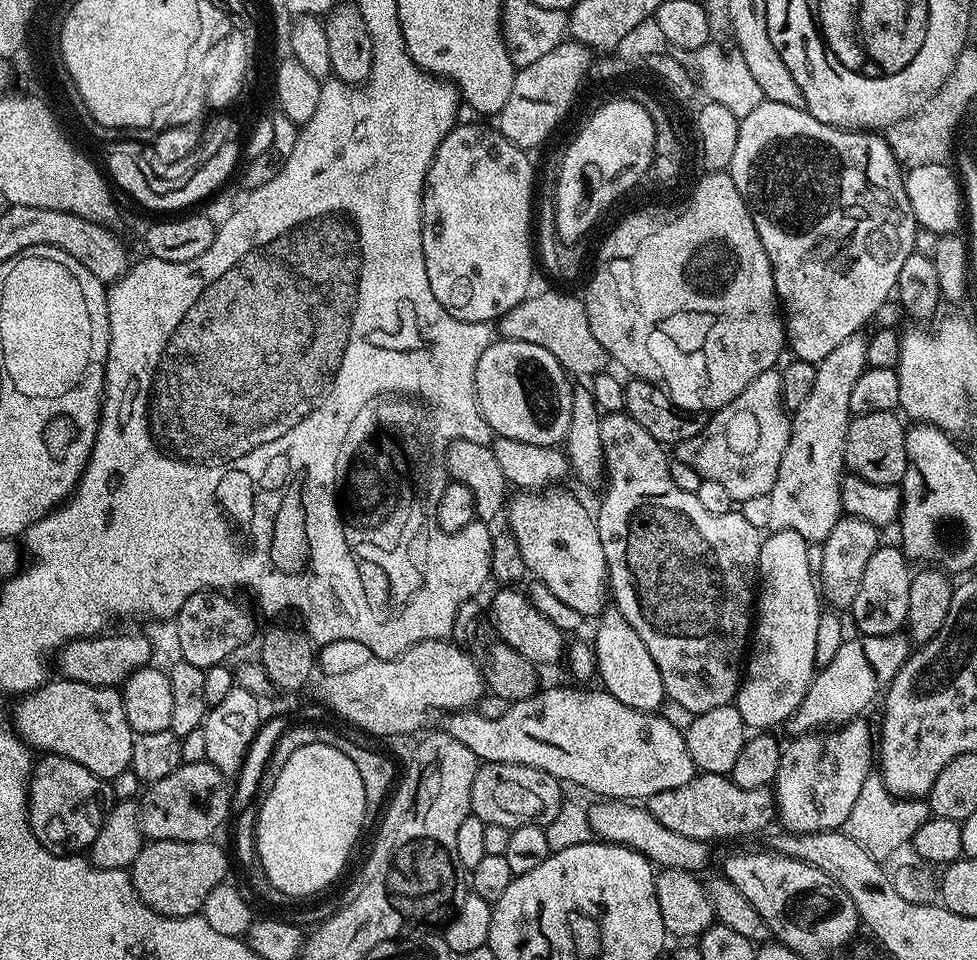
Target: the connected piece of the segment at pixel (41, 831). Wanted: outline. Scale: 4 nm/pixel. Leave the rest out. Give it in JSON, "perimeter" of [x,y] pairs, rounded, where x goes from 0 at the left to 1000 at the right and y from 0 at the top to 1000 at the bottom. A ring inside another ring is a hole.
{"perimeter":[[[52,785],[46,786],[44,790],[38,791],[36,793],[34,802],[33,802],[33,810],[29,815],[29,855],[31,856],[31,860],[35,865],[35,869],[39,873],[39,877],[43,877],[43,881],[47,885],[51,885],[52,888],[58,890],[82,890],[87,885],[93,884],[94,878],[96,877],[96,873],[100,869],[100,865],[102,864],[103,855],[100,851],[105,852],[111,849],[111,844],[113,841],[113,821],[107,814],[98,811],[98,808],[92,802],[88,802],[88,798],[84,798],[80,794],[76,794],[72,790],[68,790],[67,788],[55,788]]]}

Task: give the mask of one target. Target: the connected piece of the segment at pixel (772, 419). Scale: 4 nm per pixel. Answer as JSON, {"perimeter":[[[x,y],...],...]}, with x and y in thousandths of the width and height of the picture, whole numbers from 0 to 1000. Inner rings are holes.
{"perimeter":[[[791,385],[776,390],[751,419],[733,426],[721,439],[721,446],[710,456],[702,456],[691,464],[691,478],[702,481],[709,490],[714,490],[718,500],[736,502],[751,523],[760,523],[768,519],[787,517],[792,502],[796,498],[796,485],[800,485],[800,473],[805,473],[805,460],[809,460],[811,440],[808,426],[802,423],[800,415],[800,394],[798,388]]]}

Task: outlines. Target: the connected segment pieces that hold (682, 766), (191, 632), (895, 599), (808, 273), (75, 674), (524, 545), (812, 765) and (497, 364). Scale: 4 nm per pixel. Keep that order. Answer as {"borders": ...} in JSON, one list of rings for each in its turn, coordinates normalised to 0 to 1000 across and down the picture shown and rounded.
{"borders":[[[[585,715],[590,717],[561,717],[550,719],[542,727],[530,729],[521,732],[518,744],[514,748],[503,749],[495,748],[489,740],[472,740],[470,742],[461,742],[453,747],[453,761],[461,764],[465,769],[469,769],[469,773],[473,773],[473,777],[477,777],[477,781],[481,781],[487,786],[488,793],[497,796],[533,796],[534,798],[547,798],[556,804],[562,804],[568,813],[576,815],[578,818],[591,817],[594,821],[599,821],[602,825],[607,825],[610,831],[625,831],[628,833],[642,833],[644,835],[659,835],[664,829],[673,827],[678,823],[690,823],[694,819],[702,819],[702,815],[706,815],[714,806],[714,801],[710,798],[710,794],[706,790],[706,781],[702,781],[702,773],[700,772],[700,764],[694,757],[691,758],[682,747],[676,746],[671,742],[658,742],[657,740],[649,740],[645,735],[637,735],[637,731],[633,731],[633,727],[628,727],[624,722],[617,719],[611,721],[597,721],[597,716]]],[[[225,615],[204,617],[190,623],[190,627],[186,627],[186,631],[180,636],[180,671],[184,674],[183,682],[194,690],[194,694],[212,697],[221,692],[229,692],[236,679],[244,678],[261,660],[259,634],[245,629],[237,621],[241,620],[230,619]]],[[[920,570],[897,571],[895,577],[890,577],[890,585],[886,585],[882,610],[878,610],[878,623],[874,623],[870,634],[872,646],[876,649],[875,657],[882,663],[906,663],[922,657],[927,650],[927,630],[931,623],[932,605],[931,584]]],[[[782,103],[768,119],[756,126],[750,167],[745,171],[744,178],[759,210],[764,210],[764,219],[768,219],[768,227],[772,227],[772,240],[776,240],[776,248],[780,248],[780,256],[788,269],[794,306],[805,330],[806,361],[814,374],[836,380],[841,373],[845,373],[845,369],[850,369],[850,365],[855,365],[861,356],[866,356],[870,348],[881,345],[885,341],[883,338],[908,315],[909,308],[911,313],[917,303],[923,276],[927,274],[927,269],[931,269],[933,263],[939,261],[940,234],[931,219],[931,206],[925,197],[926,180],[923,178],[922,168],[918,167],[904,142],[896,138],[855,133],[837,127],[837,123],[830,121],[822,111],[814,113]]],[[[123,658],[120,663],[89,663],[87,667],[74,667],[67,671],[55,684],[55,692],[61,695],[60,703],[68,708],[88,710],[88,715],[119,717],[126,714],[142,696],[153,695],[156,671],[139,658]]],[[[565,506],[560,510],[529,511],[518,525],[518,550],[529,561],[539,595],[558,608],[573,626],[579,627],[579,631],[592,635],[592,640],[599,644],[610,644],[620,632],[618,621],[620,625],[622,603],[620,577],[616,573],[610,540],[605,532],[602,534],[601,527],[588,514],[572,513],[573,510],[572,507]]],[[[884,748],[869,750],[863,756],[851,760],[836,760],[830,765],[819,765],[808,775],[801,776],[798,784],[798,797],[792,814],[792,828],[796,858],[802,867],[833,869],[863,864],[866,852],[881,826],[882,817],[895,804],[895,758]]],[[[508,352],[489,373],[489,423],[508,454],[560,467],[572,464],[583,444],[585,406],[583,393],[571,373],[555,360],[547,360],[547,356]]]]}

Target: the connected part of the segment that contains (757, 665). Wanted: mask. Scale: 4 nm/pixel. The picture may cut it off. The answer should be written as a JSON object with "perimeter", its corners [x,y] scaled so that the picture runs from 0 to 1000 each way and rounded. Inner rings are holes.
{"perimeter":[[[794,552],[789,556],[783,557],[778,568],[772,657],[751,730],[755,744],[770,760],[790,760],[801,750],[810,751],[837,699],[833,672],[841,621],[833,599],[833,579],[827,576],[829,564],[813,552]]]}

